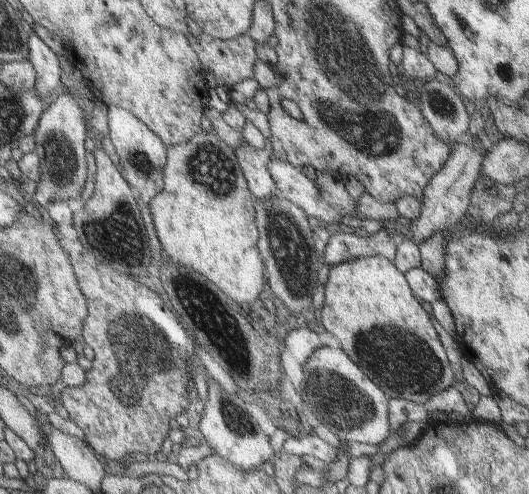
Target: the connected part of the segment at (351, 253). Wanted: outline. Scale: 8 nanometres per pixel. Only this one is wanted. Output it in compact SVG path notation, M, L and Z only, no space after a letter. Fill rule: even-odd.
M345 228L330 234L320 261L328 267L342 263L342 261L369 258L370 256L382 256L392 261L397 245L386 235L384 230L379 230L366 237L360 237Z

